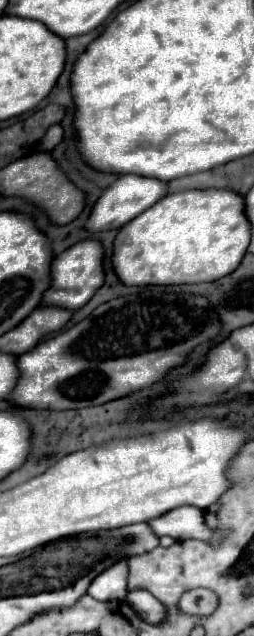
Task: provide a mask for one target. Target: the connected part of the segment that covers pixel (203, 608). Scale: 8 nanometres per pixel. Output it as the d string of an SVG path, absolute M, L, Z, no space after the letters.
M191 589L183 593L179 609L191 615L209 615L217 607L217 597L207 589Z

